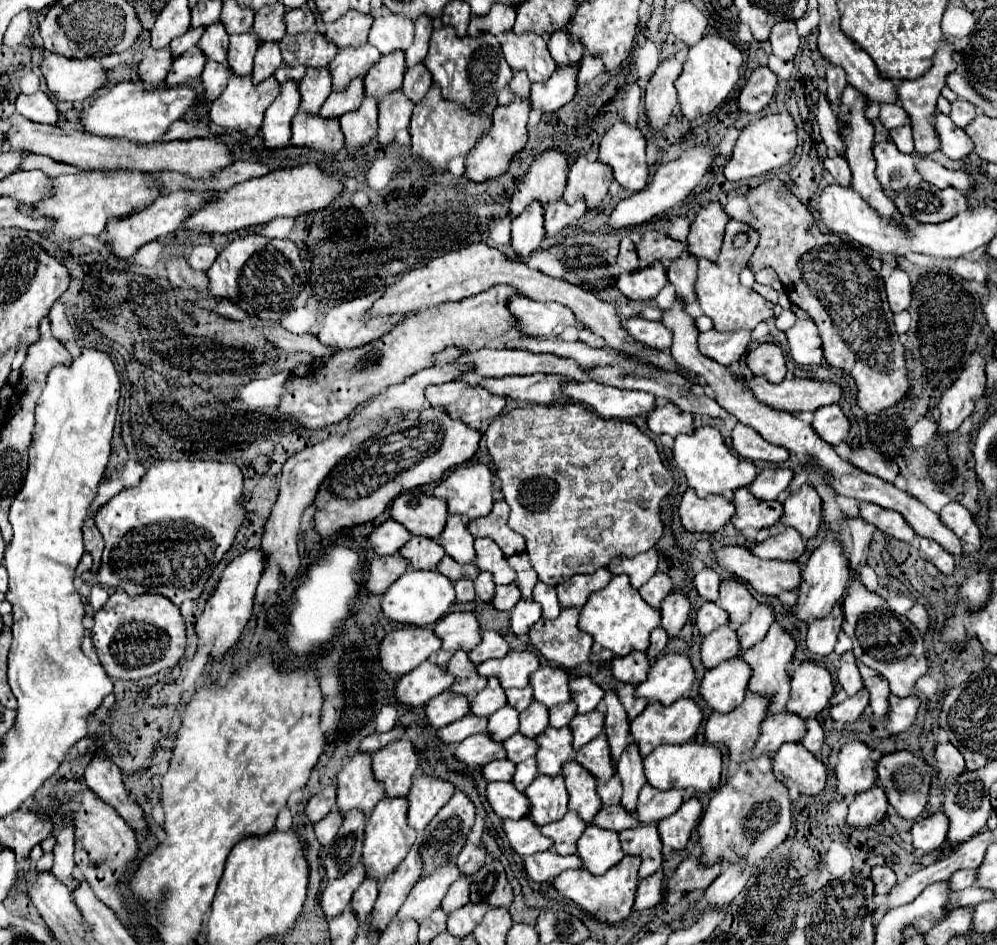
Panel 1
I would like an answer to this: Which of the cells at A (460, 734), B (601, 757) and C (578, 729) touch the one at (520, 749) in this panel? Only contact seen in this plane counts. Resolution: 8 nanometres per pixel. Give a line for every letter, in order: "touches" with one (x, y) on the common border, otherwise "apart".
A: apart
B: apart
C: apart

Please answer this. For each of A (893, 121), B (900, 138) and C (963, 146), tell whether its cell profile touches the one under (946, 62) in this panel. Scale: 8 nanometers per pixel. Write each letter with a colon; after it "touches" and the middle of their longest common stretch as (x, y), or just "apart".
A: touches (904, 110)
B: touches (912, 137)
C: touches (935, 131)

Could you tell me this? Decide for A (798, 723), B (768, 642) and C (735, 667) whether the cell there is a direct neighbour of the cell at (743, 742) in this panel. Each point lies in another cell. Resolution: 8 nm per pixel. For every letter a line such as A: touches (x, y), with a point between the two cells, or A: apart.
A: touches (759, 735)
B: touches (764, 695)
C: touches (732, 709)

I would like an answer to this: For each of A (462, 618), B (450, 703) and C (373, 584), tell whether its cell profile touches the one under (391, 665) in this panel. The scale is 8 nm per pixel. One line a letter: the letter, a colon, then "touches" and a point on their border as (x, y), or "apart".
A: touches (438, 637)
B: apart
C: apart

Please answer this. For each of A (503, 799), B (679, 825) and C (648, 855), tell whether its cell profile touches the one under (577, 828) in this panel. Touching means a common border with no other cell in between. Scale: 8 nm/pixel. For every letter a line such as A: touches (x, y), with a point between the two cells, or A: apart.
A: apart
B: apart
C: apart

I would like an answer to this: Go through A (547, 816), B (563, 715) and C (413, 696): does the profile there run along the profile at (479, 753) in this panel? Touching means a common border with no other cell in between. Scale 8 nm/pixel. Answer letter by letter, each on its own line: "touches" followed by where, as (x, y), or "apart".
A: apart
B: apart
C: apart

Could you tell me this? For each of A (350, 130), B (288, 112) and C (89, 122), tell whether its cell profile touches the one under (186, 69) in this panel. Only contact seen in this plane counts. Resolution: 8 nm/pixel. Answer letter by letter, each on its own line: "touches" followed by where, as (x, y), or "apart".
A: apart
B: apart
C: touches (175, 85)

